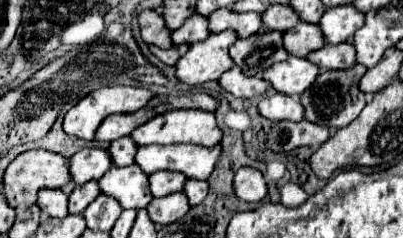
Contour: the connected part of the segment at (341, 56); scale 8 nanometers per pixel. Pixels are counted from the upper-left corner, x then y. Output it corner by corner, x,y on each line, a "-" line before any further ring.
340,43
334,47
322,47
308,55
310,63
318,65
322,71
338,71
346,67
354,67
354,47
350,43

